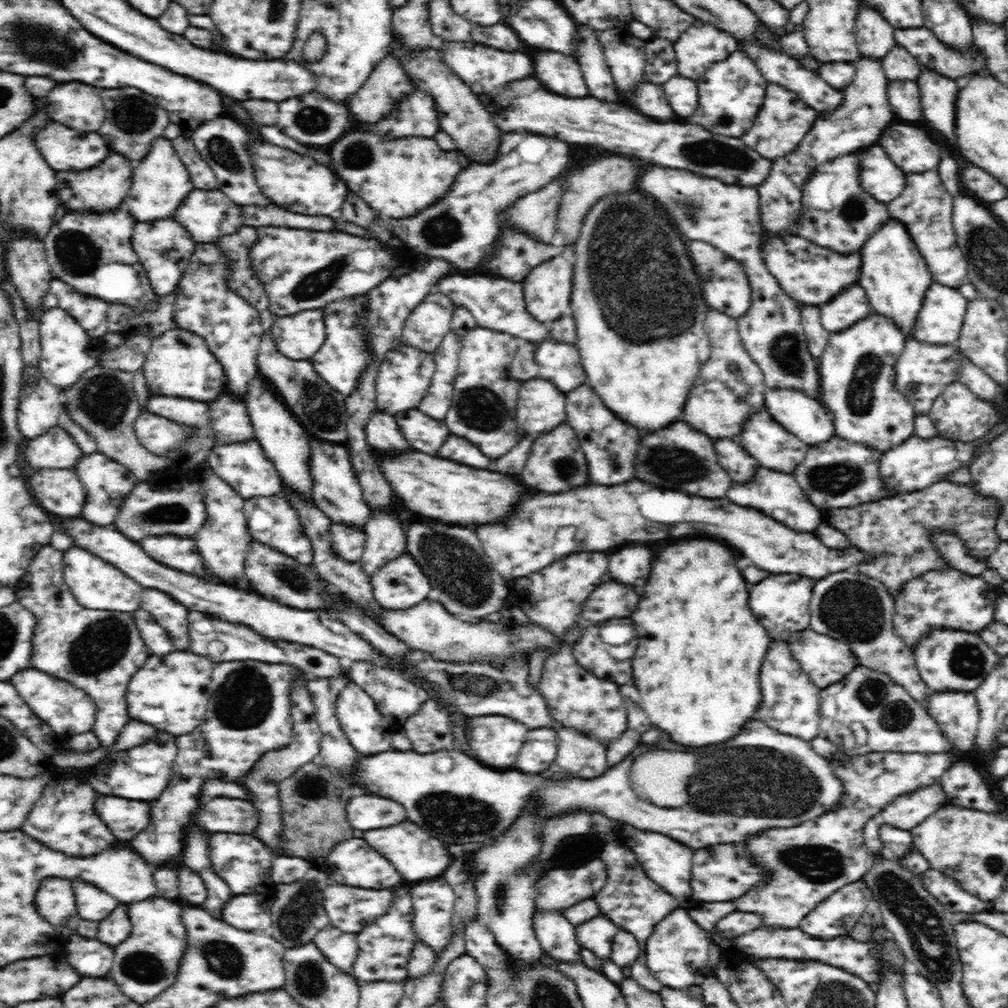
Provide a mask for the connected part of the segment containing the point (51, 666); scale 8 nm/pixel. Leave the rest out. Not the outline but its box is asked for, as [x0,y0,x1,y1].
[14,544,150,750]

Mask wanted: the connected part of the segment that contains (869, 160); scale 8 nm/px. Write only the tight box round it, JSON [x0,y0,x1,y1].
[859,146,906,203]

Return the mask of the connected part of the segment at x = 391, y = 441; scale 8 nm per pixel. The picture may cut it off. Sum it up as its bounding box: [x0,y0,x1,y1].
[364,410,412,454]

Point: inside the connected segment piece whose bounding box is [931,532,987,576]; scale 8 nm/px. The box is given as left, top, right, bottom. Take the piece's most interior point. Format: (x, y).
(951, 547)

